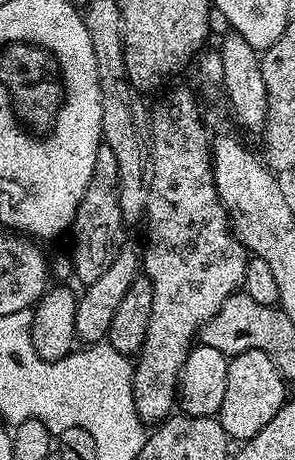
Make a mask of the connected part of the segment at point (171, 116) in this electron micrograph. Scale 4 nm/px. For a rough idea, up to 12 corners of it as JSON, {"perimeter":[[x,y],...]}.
{"perimeter":[[189,88],[149,120],[143,275],[133,370],[160,422],[199,330],[251,256],[213,177]]}

